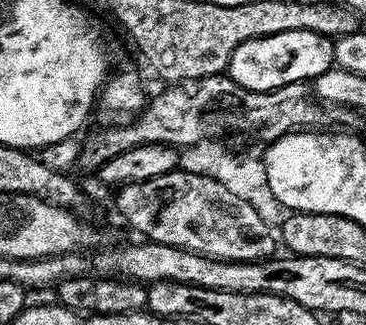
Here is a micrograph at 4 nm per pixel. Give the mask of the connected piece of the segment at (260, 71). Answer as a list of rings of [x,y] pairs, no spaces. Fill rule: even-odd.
[[[288,30],[284,34],[272,34],[240,42],[232,50],[228,75],[241,88],[253,92],[271,92],[280,86],[312,82],[324,70],[335,67],[334,40],[312,30]]]

